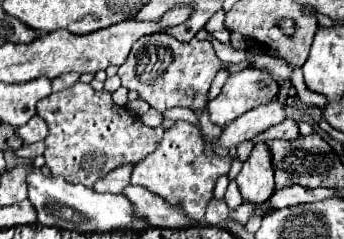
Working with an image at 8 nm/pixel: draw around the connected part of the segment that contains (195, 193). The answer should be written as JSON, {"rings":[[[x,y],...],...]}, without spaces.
{"rings":[[[177,120],[169,130],[165,130],[163,140],[157,144],[155,152],[145,156],[141,162],[135,164],[131,174],[131,184],[143,186],[171,204],[183,204],[185,214],[193,216],[195,220],[203,220],[205,206],[213,198],[213,186],[217,176],[229,172],[231,158],[225,156],[205,156],[203,152],[203,138],[195,124]]]}

